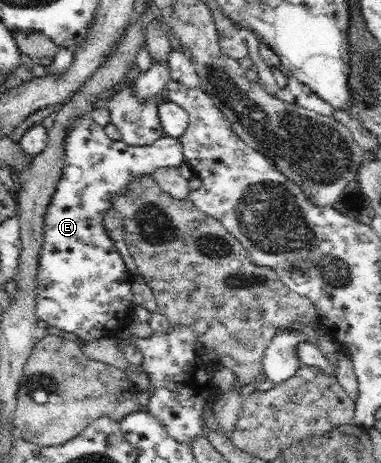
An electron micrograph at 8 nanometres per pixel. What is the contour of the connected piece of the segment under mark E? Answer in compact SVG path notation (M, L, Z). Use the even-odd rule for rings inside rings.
M90 115L77 117L65 135L63 173L44 217L44 238L39 256L37 274L36 313L40 320L64 332L95 341L101 337L120 337L134 320L132 284L133 272L129 271L115 248L115 242L103 226L103 215L113 208L111 199L125 193L133 179L139 175L152 175L160 167L178 167L184 161L181 140L167 135L146 146L127 145L123 140L113 141Z

